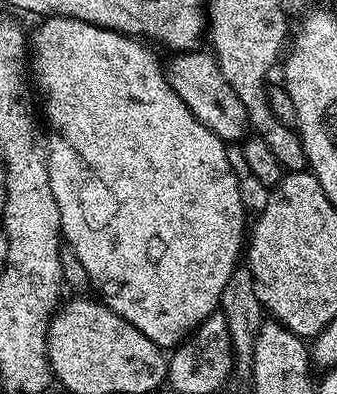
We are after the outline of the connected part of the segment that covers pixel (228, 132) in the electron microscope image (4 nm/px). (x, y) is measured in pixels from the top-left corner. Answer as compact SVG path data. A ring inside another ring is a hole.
M181 52L167 62L167 77L175 96L187 104L187 108L197 117L215 136L219 136L226 144L237 144L246 137L250 129L247 108L243 108L243 100L235 96L231 84L227 84L227 76L219 68L212 53Z

